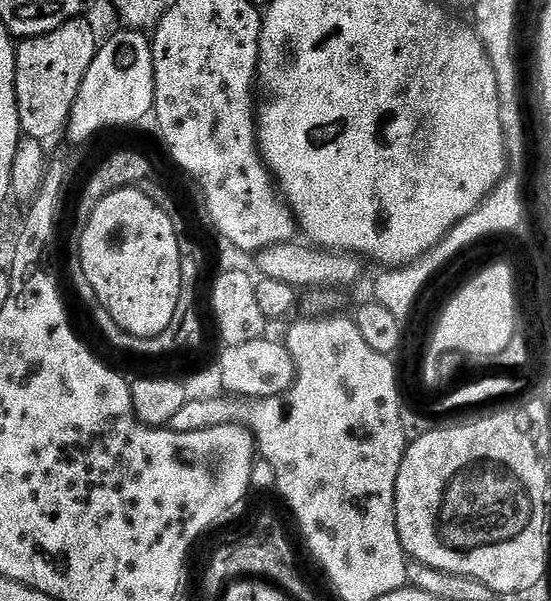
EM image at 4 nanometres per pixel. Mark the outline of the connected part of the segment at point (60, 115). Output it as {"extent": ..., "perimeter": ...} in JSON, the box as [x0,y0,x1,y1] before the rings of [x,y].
{"extent":[16,18,100,142],"perimeter":[[[82,18],[70,20],[48,34],[23,39],[17,45],[16,106],[25,139],[49,142],[53,136],[61,137],[65,133],[76,94],[80,94],[84,74],[88,74],[100,43],[86,22]]]}

